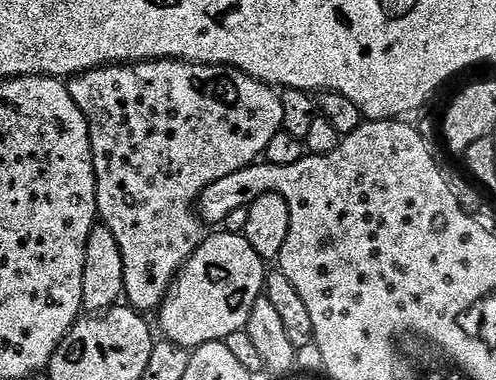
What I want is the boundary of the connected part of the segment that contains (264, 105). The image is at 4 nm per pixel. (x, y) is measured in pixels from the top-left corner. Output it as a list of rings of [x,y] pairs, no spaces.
[[[159,58],[155,62],[134,62],[101,66],[98,70],[86,70],[85,73],[76,75],[68,83],[68,87],[75,104],[79,104],[89,125],[91,152],[97,181],[97,213],[103,225],[111,228],[111,236],[119,240],[119,252],[123,252],[124,301],[138,312],[160,311],[166,296],[169,295],[169,287],[176,283],[177,275],[180,274],[194,252],[201,247],[203,223],[200,213],[195,209],[201,193],[211,184],[215,184],[217,180],[223,180],[223,176],[231,176],[231,172],[239,172],[239,168],[253,165],[264,155],[267,144],[271,144],[271,140],[281,131],[284,124],[281,95],[274,87],[268,86],[266,82],[260,82],[257,78],[252,78],[250,74],[246,74],[236,65],[204,66],[198,62],[182,62],[175,58]]]

